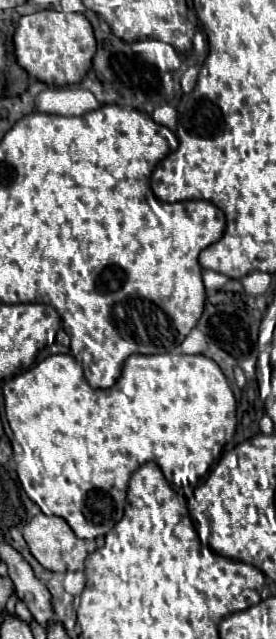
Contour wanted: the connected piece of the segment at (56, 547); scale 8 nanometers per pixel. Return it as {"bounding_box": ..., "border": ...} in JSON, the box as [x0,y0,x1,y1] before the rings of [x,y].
{"bounding_box":[23,513,89,571],"border":[[[39,513],[35,515],[25,527],[23,527],[23,537],[29,545],[31,555],[49,571],[83,571],[83,561],[89,555],[87,551],[87,541],[75,537],[75,533],[71,531],[71,527],[67,525],[67,521],[63,521],[57,515],[45,515]]]}

